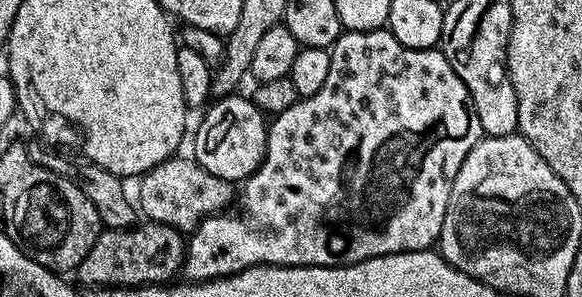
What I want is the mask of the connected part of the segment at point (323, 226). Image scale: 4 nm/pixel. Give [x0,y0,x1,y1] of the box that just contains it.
[181,30,484,281]

